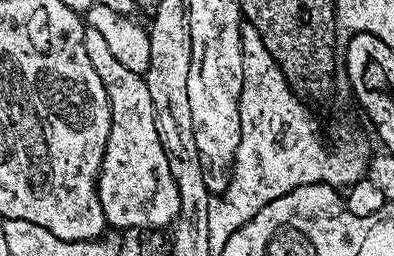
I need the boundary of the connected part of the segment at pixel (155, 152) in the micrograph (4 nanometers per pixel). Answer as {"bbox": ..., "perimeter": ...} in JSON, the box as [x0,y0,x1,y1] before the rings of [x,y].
{"bbox":[86,28,180,231],"perimeter":[[[87,28],[86,50],[88,59],[92,59],[92,67],[96,67],[96,75],[100,75],[100,83],[104,83],[110,100],[110,134],[102,156],[102,167],[98,170],[98,198],[106,216],[106,224],[113,228],[115,225],[118,229],[134,229],[133,231],[165,230],[173,226],[180,211],[180,191],[176,191],[176,179],[172,179],[172,167],[168,167],[168,155],[156,131],[154,104],[152,95],[148,95],[145,76],[128,71],[128,67],[122,66],[112,55],[112,50],[101,37],[100,31]]]}

